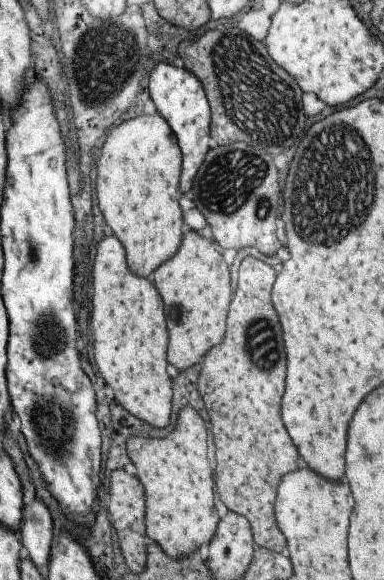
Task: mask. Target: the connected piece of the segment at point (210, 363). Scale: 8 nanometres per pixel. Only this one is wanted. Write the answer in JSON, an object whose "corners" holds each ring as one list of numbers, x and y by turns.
{"corners":[[247,256,240,262,237,275,236,290,226,313,224,338,218,346,212,346,204,354,199,366,197,391,208,410,210,430,216,446,214,484,218,498,228,511,248,520,255,546,280,552,284,548,284,538,278,530,273,513,274,492,278,488,276,484,280,476,284,472,292,472,292,468,298,468,298,456,280,420,280,396,284,392,284,346,276,312,270,306,270,286,274,282,274,272,268,264]]}

